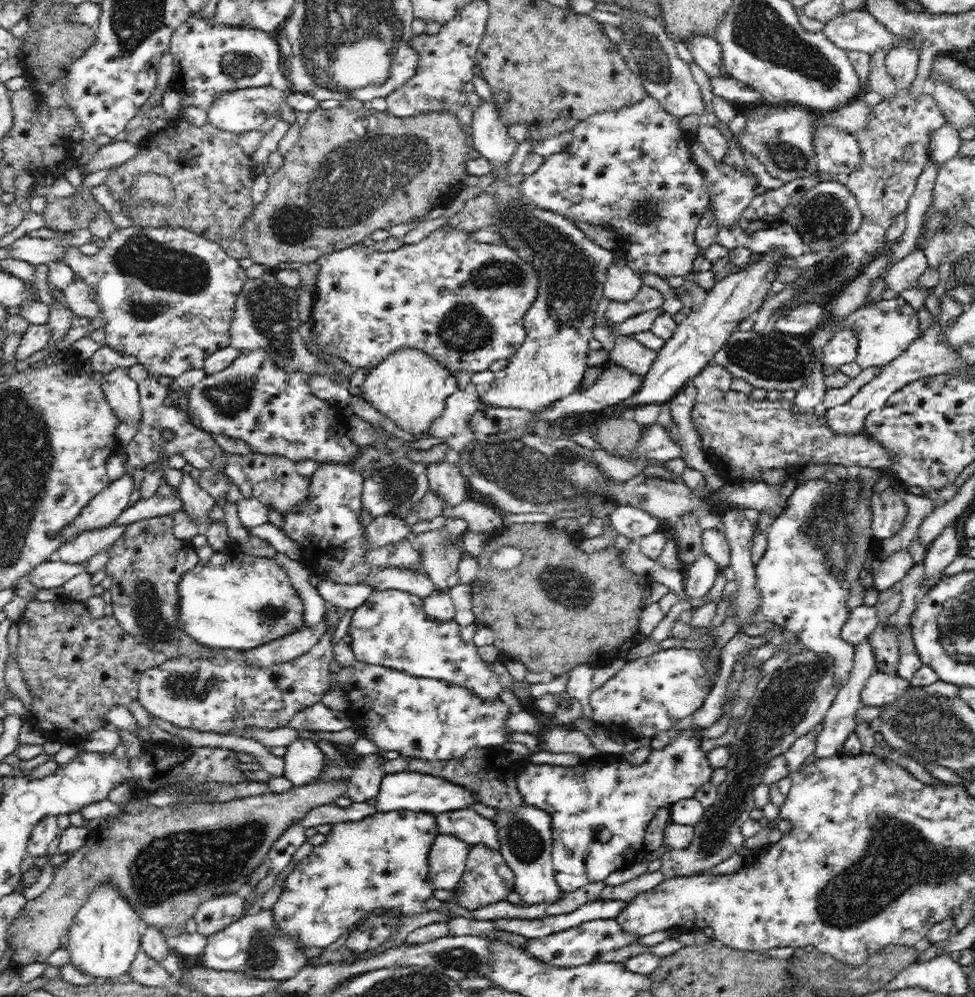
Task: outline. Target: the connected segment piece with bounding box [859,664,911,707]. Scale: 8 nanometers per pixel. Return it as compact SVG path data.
M878 667L871 672L867 678L866 686L862 689L859 701L864 706L880 706L881 704L893 701L903 690L911 686L911 681L898 675L889 673L882 667Z

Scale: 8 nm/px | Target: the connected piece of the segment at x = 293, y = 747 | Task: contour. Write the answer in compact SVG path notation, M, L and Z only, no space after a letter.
M300 739L287 747L284 760L283 776L293 783L293 787L322 781L330 761L315 741Z

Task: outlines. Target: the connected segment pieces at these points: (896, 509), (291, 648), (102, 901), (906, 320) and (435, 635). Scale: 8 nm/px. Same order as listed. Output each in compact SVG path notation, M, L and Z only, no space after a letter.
M888 488L881 494L873 494L872 504L873 512L875 512L873 517L873 547L875 547L875 542L879 540L894 538L896 532L900 530L902 522L904 522L906 507L896 497L892 488Z
M326 604L320 622L316 622L314 626L304 624L288 635L280 636L258 649L250 650L248 657L254 663L270 666L275 662L292 660L310 651L327 635L335 632L338 624L337 610L337 607Z
M112 877L98 881L88 892L74 915L67 932L65 944L70 960L82 972L99 978L126 977L130 963L141 946L138 922L141 913L126 899Z
M901 297L884 300L878 308L872 308L872 310L862 307L854 314L850 314L840 327L846 324L854 324L854 327L861 329L861 339L855 360L862 369L870 366L884 366L892 362L921 333L920 318L916 308Z
M372 591L368 600L354 609L347 636L359 661L381 664L412 676L447 680L473 688L483 697L500 695L503 689L498 676L480 658L475 643L462 640L461 629L454 617L438 620L430 616L422 597L411 592Z

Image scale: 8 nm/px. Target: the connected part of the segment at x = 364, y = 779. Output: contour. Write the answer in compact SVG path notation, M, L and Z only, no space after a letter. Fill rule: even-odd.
M378 754L366 757L366 762L358 768L353 768L351 774L351 788L348 796L356 803L368 802L372 798L378 798L384 776L380 767L377 765Z

